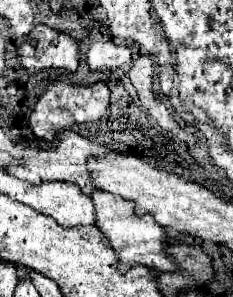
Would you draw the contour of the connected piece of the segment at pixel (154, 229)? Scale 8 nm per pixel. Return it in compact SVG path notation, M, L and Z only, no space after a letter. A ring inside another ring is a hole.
M96 191L92 193L92 203L96 209L96 227L104 233L110 247L118 255L118 271L126 273L134 265L146 265L150 269L158 271L172 271L176 269L176 263L164 253L164 247L168 245L164 237L164 229L152 221L152 217L136 217L132 209L132 201L124 201L112 193Z

